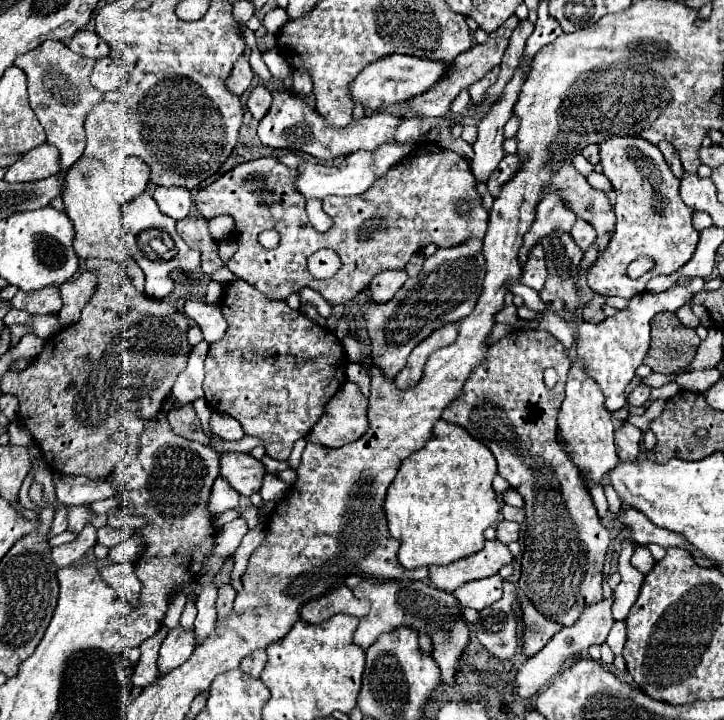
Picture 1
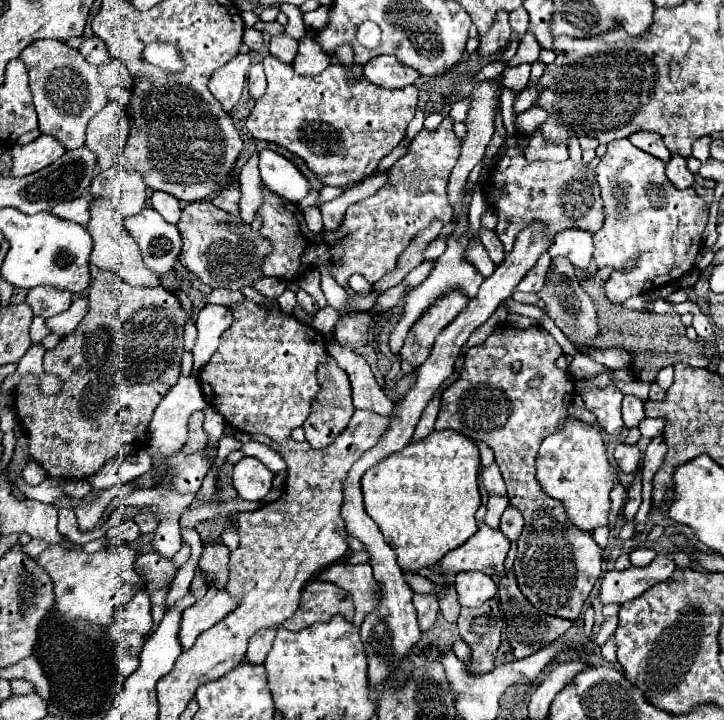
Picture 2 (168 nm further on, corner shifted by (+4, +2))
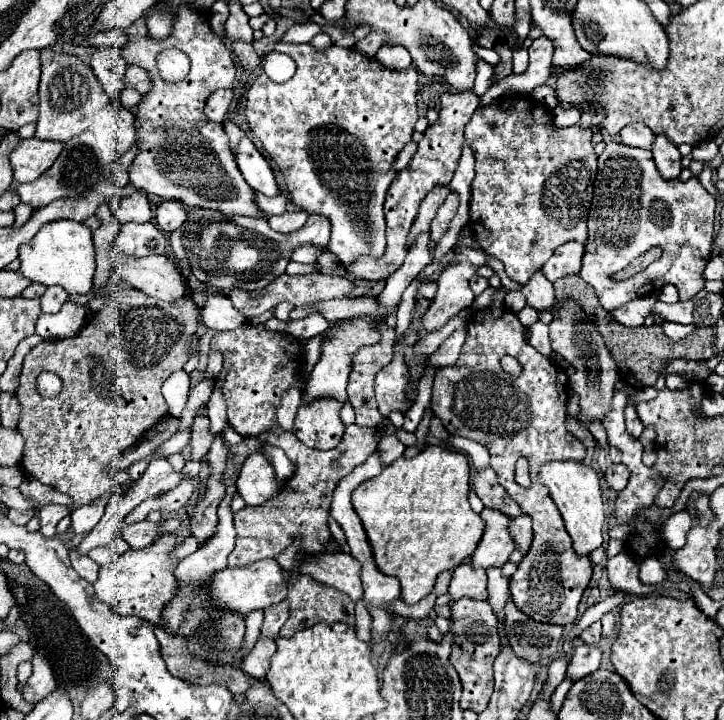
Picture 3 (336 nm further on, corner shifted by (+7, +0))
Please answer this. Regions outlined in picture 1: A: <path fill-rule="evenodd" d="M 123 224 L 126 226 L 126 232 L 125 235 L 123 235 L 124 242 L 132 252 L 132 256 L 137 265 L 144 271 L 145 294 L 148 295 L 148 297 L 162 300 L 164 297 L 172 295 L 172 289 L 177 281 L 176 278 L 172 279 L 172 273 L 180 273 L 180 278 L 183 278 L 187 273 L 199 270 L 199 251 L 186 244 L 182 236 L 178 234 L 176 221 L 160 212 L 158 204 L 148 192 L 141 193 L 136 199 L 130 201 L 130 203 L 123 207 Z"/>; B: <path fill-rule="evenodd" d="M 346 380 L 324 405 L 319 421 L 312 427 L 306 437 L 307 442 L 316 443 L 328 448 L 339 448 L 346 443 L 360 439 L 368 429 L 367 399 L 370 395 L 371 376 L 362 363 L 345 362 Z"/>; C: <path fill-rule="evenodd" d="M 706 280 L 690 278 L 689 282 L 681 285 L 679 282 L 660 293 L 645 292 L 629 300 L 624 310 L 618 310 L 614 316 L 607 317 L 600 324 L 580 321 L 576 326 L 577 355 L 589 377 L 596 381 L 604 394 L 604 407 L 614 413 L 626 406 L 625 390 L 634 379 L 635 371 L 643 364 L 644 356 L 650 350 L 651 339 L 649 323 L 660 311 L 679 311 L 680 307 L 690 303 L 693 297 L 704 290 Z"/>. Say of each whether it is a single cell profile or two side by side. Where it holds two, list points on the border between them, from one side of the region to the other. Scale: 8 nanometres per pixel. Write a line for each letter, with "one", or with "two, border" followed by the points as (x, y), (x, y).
A: one
B: two, border (346, 380), (353, 381), (367, 398)
C: one

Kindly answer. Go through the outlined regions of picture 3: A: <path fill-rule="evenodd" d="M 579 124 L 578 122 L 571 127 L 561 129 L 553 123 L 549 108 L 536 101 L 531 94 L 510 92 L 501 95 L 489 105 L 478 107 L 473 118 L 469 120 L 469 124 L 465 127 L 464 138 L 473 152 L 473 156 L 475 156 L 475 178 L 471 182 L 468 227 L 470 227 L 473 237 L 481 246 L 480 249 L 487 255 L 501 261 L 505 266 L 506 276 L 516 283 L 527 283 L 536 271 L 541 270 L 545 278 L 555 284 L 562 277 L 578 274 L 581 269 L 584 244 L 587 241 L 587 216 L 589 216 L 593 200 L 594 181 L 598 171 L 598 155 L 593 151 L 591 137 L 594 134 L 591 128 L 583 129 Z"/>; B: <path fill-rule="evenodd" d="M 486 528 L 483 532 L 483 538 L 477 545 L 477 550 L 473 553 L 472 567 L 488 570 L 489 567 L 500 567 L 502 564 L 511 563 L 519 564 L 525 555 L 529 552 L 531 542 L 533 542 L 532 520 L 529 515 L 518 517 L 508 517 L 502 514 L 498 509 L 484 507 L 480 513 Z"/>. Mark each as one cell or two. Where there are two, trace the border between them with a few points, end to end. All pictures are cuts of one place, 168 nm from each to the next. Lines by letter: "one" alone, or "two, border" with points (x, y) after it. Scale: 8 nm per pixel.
A: two, border (583, 244), (576, 241), (564, 242), (550, 255), (540, 269)
B: two, border (512, 517), (509, 530), (514, 547), (508, 555), (508, 559)

